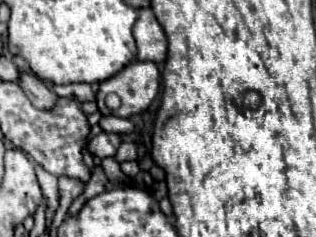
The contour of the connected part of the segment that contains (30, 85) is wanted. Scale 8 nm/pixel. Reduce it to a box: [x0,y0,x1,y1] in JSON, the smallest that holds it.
[19,74,57,110]

